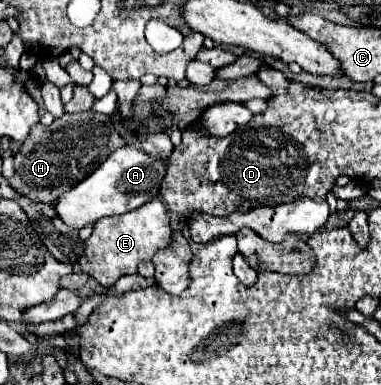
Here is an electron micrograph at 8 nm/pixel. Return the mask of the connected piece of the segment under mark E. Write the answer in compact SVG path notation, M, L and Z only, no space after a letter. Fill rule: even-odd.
M157 196L153 202L143 204L133 212L97 220L93 234L87 240L85 254L79 258L81 270L93 276L101 286L113 286L121 276L135 274L141 262L151 260L153 254L157 250L167 248L169 242L171 242L169 214L161 196Z

